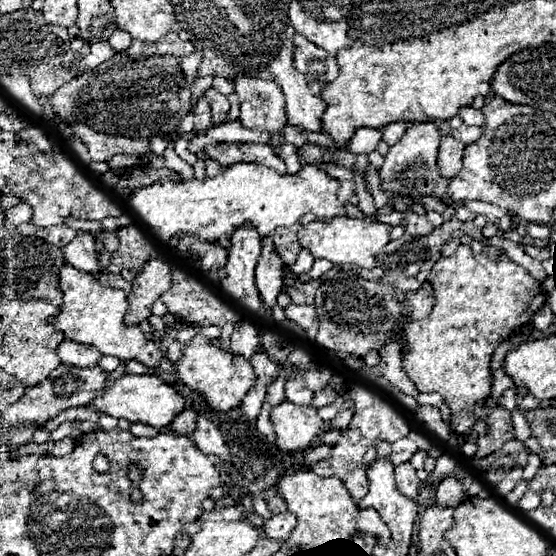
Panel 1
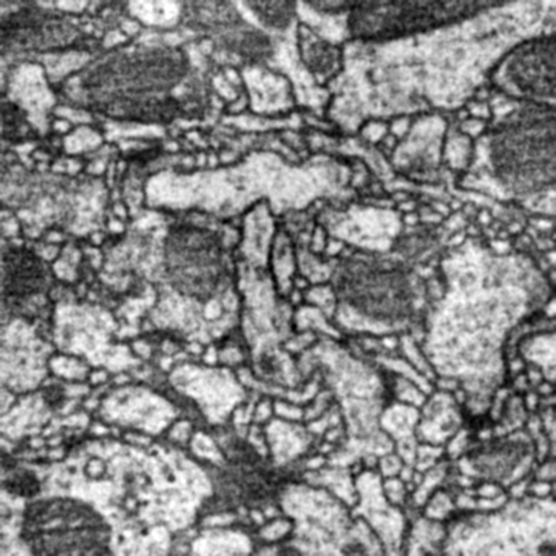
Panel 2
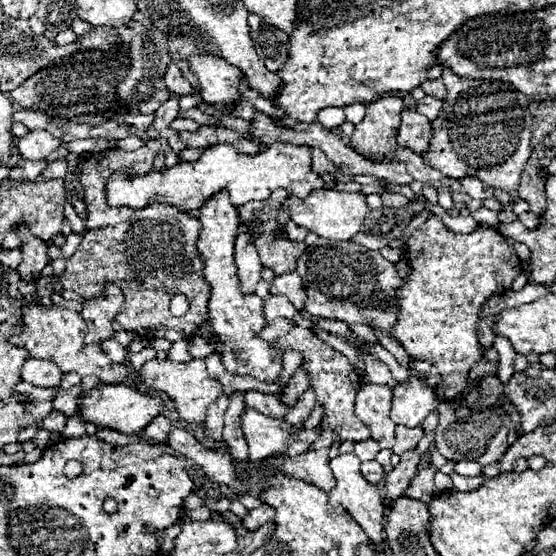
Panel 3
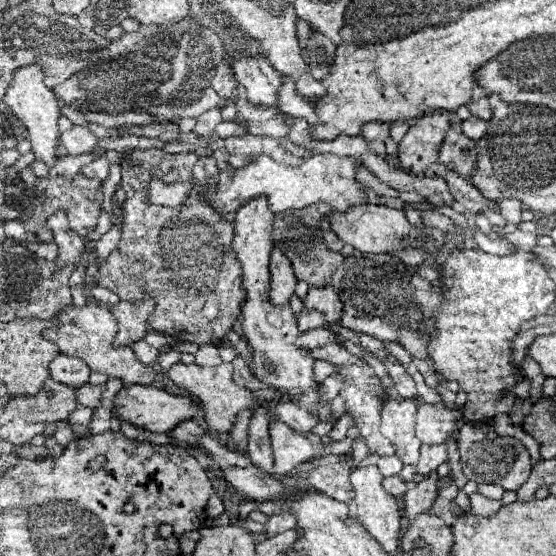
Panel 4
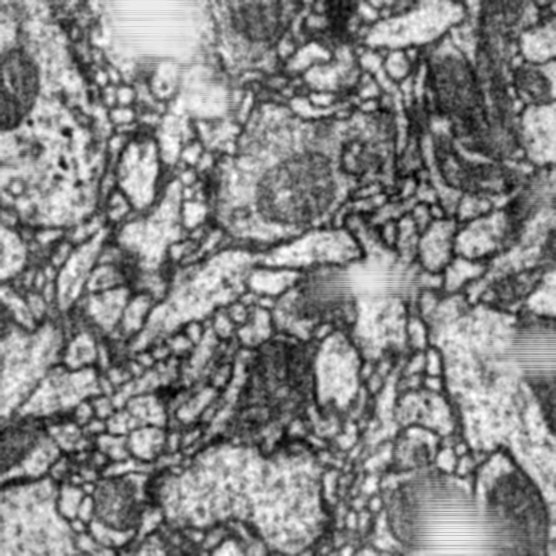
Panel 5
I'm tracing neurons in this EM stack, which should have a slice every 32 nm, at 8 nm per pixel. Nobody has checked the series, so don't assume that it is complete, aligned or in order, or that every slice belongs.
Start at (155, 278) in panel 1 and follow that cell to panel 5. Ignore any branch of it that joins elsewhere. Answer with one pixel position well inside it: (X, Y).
(222, 136)

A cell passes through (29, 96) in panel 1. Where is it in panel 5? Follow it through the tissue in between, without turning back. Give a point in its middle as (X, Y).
(431, 17)

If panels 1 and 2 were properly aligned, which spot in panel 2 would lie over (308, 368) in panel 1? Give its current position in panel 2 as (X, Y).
(293, 386)

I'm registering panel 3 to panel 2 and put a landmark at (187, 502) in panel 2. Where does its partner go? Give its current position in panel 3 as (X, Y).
(166, 499)

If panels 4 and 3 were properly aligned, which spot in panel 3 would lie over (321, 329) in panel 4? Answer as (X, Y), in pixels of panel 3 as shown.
(289, 318)

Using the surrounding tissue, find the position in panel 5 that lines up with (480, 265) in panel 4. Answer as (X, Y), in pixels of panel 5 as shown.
(310, 478)

